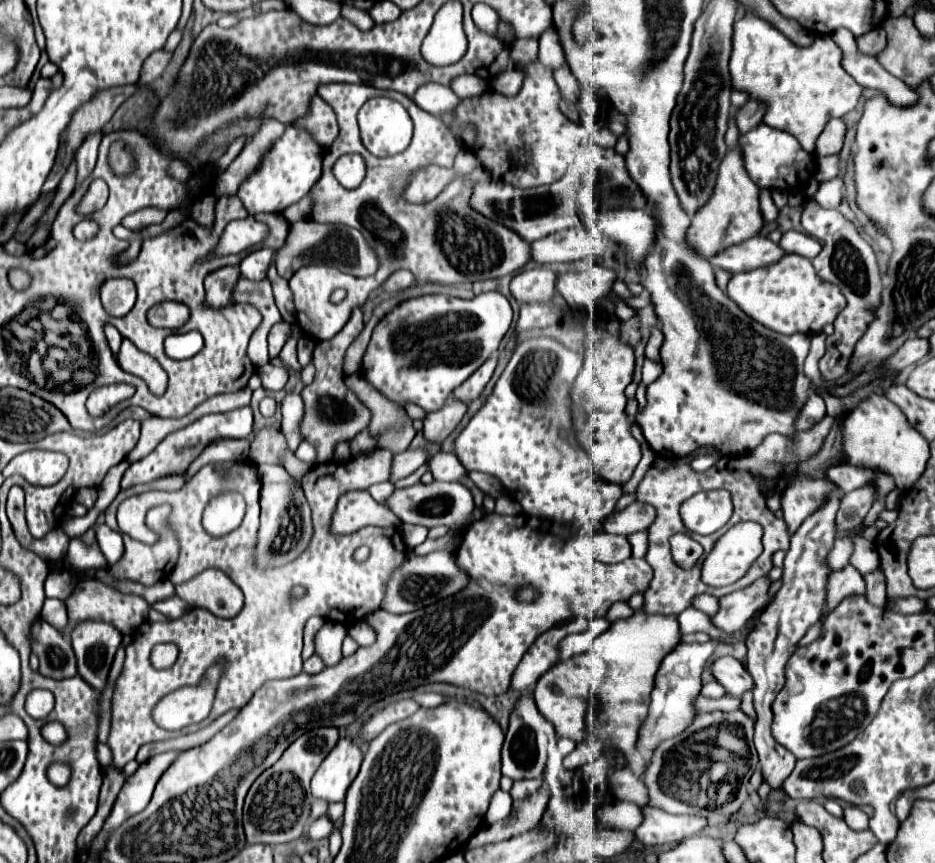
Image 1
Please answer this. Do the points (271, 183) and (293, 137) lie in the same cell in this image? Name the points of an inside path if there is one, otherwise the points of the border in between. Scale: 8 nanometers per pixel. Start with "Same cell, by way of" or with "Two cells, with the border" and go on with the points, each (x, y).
Same cell, by way of (276, 182)

